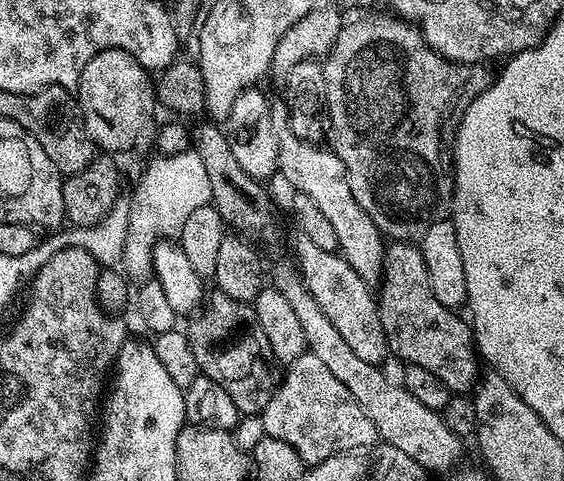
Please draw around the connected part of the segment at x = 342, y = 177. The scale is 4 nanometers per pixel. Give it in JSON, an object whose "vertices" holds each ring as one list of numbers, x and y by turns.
{"vertices":[[275,99,270,105,270,113,272,126,276,130,280,176,295,188,293,190,295,193,312,198,312,202,316,202,316,210,320,210,320,214,324,214,324,218,332,222,340,255,366,284,377,285,386,267,388,244,376,222,372,222,372,218,368,218,368,214,360,210,356,198,352,198,352,186,348,186,348,174,344,170,344,162,340,162,336,153,327,147,309,144,296,138,296,134,292,134,285,99]]}

